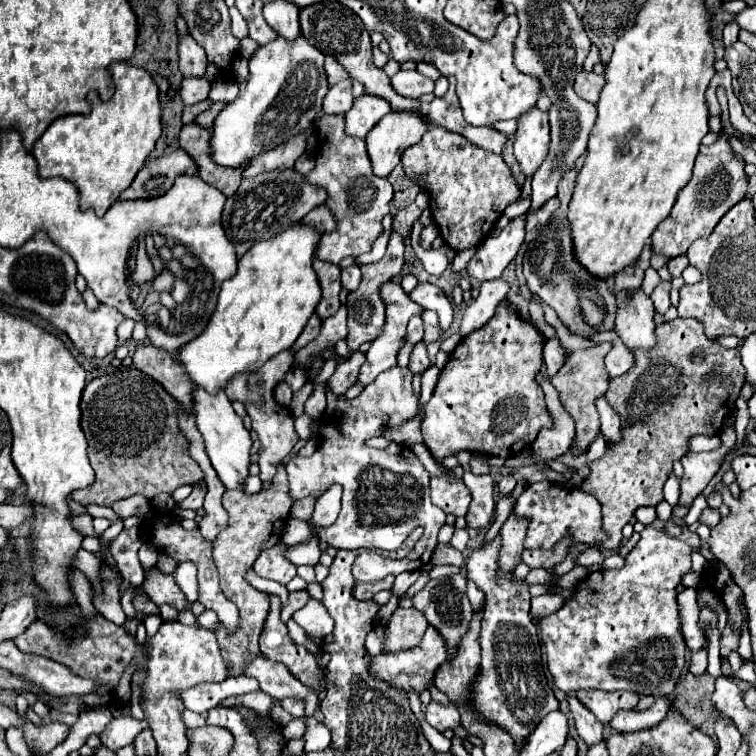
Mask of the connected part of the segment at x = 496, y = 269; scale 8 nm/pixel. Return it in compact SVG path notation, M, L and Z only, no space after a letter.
M528 213L512 219L496 239L486 239L468 265L468 275L478 281L498 279L506 265L516 257L524 241L524 223Z

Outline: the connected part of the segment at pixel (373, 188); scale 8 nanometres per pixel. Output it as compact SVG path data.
M344 115L320 117L320 127L316 131L318 139L316 169L304 177L310 183L324 187L328 191L326 205L336 215L338 229L332 233L324 233L324 239L320 239L320 247L316 249L318 251L316 257L336 265L348 255L358 257L372 249L372 243L382 233L382 219L390 211L390 199L392 199L390 181L372 173L364 139L344 135L344 127L346 127Z

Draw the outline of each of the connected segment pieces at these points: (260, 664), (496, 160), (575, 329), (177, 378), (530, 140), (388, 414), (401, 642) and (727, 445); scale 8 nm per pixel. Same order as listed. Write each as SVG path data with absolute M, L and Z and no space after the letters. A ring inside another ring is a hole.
M262 653L248 659L248 663L244 665L244 675L254 677L258 681L260 689L264 693L268 693L272 699L286 699L286 697L304 695L304 699L308 699L308 711L306 711L308 717L312 717L316 713L316 709L320 709L318 693L312 687L298 681L288 671L288 667L266 659Z
M440 125L430 127L420 143L402 153L402 165L412 181L426 187L432 219L444 243L456 251L478 247L494 229L504 209L520 197L516 179L500 155L476 147Z
M568 171L558 187L560 209L548 219L540 229L538 237L528 243L528 249L522 259L522 273L526 277L528 289L534 291L544 303L548 303L558 319L568 327L570 333L590 339L600 331L614 329L616 297L608 287L606 279L594 277L574 255L574 241L568 223L568 205L576 187L576 171Z
M140 343L132 355L134 367L152 379L160 381L164 389L188 407L188 413L192 413L192 383L184 371L184 365L178 363L172 355L168 355L160 347L152 347L150 343Z
M532 107L530 111L518 117L514 155L524 175L532 175L536 167L540 167L544 155L548 153L548 139L550 139L548 113L540 111L538 107Z
M402 367L384 371L364 387L360 397L354 399L334 395L330 387L326 387L326 401L326 413L318 421L318 449L310 457L294 457L286 463L292 501L304 499L308 495L318 499L334 483L342 485L340 515L336 523L320 529L318 537L322 543L334 549L364 549L362 565L360 555L352 565L356 581L378 581L390 573L398 575L404 571L420 571L426 567L426 563L430 563L430 557L436 549L438 531L446 525L444 513L430 501L430 477L410 447L390 445L386 449L372 449L366 445L366 439L380 437L384 427L400 427L416 415L418 407L412 393L412 373ZM416 527L422 527L423 534L408 557L394 561L382 557L376 551L368 551L400 549L400 545ZM416 547L422 548L424 555L419 559L424 565L416 561Z
M398 607L386 623L388 639L386 639L384 653L398 653L408 647L414 647L416 643L420 643L426 627L428 627L428 621L424 619L422 611L414 607L410 609Z
M722 433L720 439L722 439L722 447L718 451L710 451L710 453L688 453L682 459L684 479L680 483L680 489L682 489L680 505L690 505L694 501L694 497L704 491L704 487L716 475L716 471L720 467L720 459L724 457L724 453L734 447L736 433Z

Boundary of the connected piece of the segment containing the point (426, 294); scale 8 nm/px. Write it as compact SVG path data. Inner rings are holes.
M418 283L418 287L412 291L410 299L414 303L418 303L420 307L424 309L432 309L438 313L438 321L440 321L440 327L446 331L454 319L454 307L452 307L452 301L450 297L438 287L438 285L432 285L432 283Z

